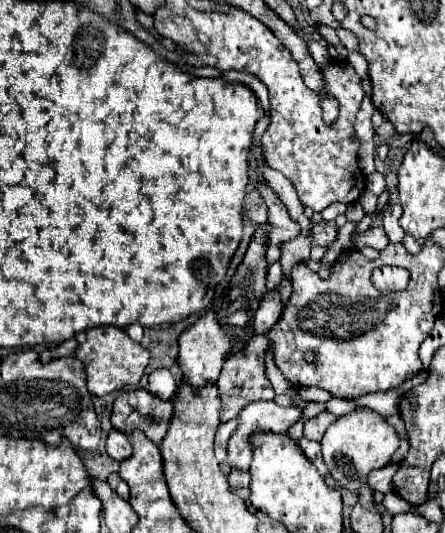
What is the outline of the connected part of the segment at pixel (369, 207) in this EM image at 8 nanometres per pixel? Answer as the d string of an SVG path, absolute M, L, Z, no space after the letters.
M365 189L362 192L362 195L360 196L358 202L363 207L366 215L379 216L379 214L376 213L377 200L378 200L378 197L374 195L374 193L372 193L370 190Z

